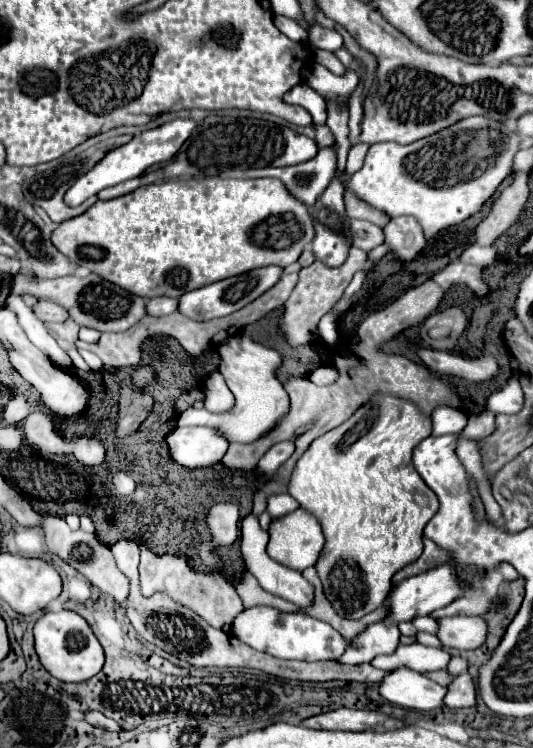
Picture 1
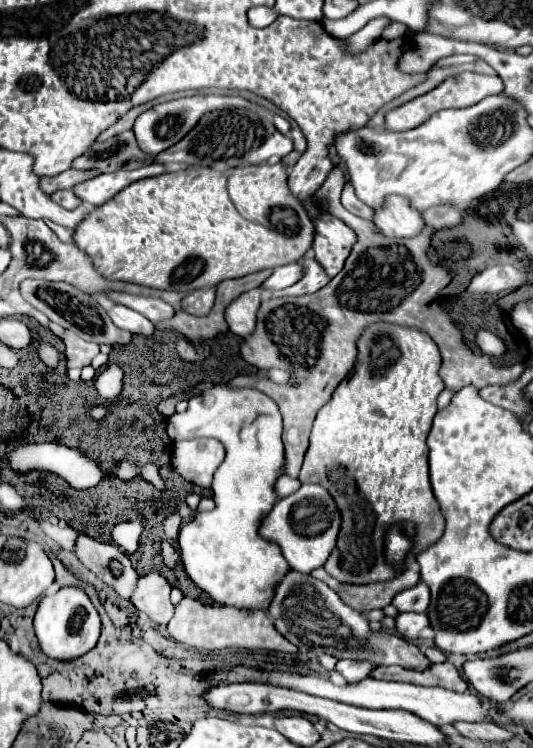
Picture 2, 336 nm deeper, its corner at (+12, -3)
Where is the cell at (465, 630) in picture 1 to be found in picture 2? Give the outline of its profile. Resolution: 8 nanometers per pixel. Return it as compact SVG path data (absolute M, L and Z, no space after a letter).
M400 613L396 617L396 629L406 639L418 639L420 631L430 627L426 613Z

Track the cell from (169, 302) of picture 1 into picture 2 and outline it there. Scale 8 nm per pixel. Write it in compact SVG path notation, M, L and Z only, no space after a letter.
M114 305L110 311L108 311L110 319L114 321L116 327L120 329L126 329L130 333L140 333L140 335L152 335L154 333L154 325L140 313L124 307L124 305Z

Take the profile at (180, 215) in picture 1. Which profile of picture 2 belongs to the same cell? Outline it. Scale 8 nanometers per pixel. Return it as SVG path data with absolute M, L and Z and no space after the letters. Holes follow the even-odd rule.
M282 163L236 167L230 171L190 167L128 185L104 205L94 207L82 219L80 227L74 229L72 239L74 245L92 259L96 271L106 275L106 279L128 281L152 289L172 289L184 293L202 287L214 287L224 279L244 277L262 269L294 263L306 255L310 245L314 259L330 277L335 277L344 267L352 245L356 243L356 235L342 219L328 213L322 203L316 201L316 207L320 213L308 217L302 203L290 193L286 185L286 169ZM276 213L280 213L282 219L274 217Z

